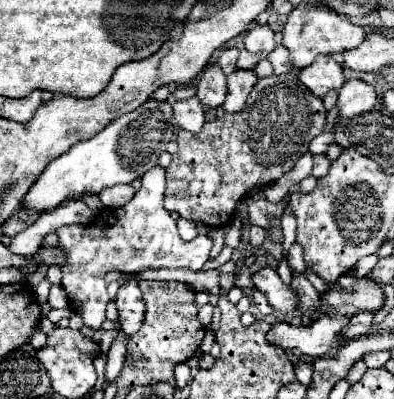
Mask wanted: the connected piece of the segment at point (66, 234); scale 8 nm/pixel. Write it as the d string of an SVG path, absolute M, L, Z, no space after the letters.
M157 165L143 175L143 183L127 207L107 209L89 225L65 225L57 229L59 243L69 255L67 265L63 267L63 289L67 291L71 309L83 317L87 327L99 329L105 321L105 307L109 303L105 283L107 271L135 273L141 269L161 267L185 267L201 271L207 263L213 241L205 235L197 235L197 239L189 243L183 241L177 233L177 223L171 219L169 211L163 209L163 195L165 169Z

